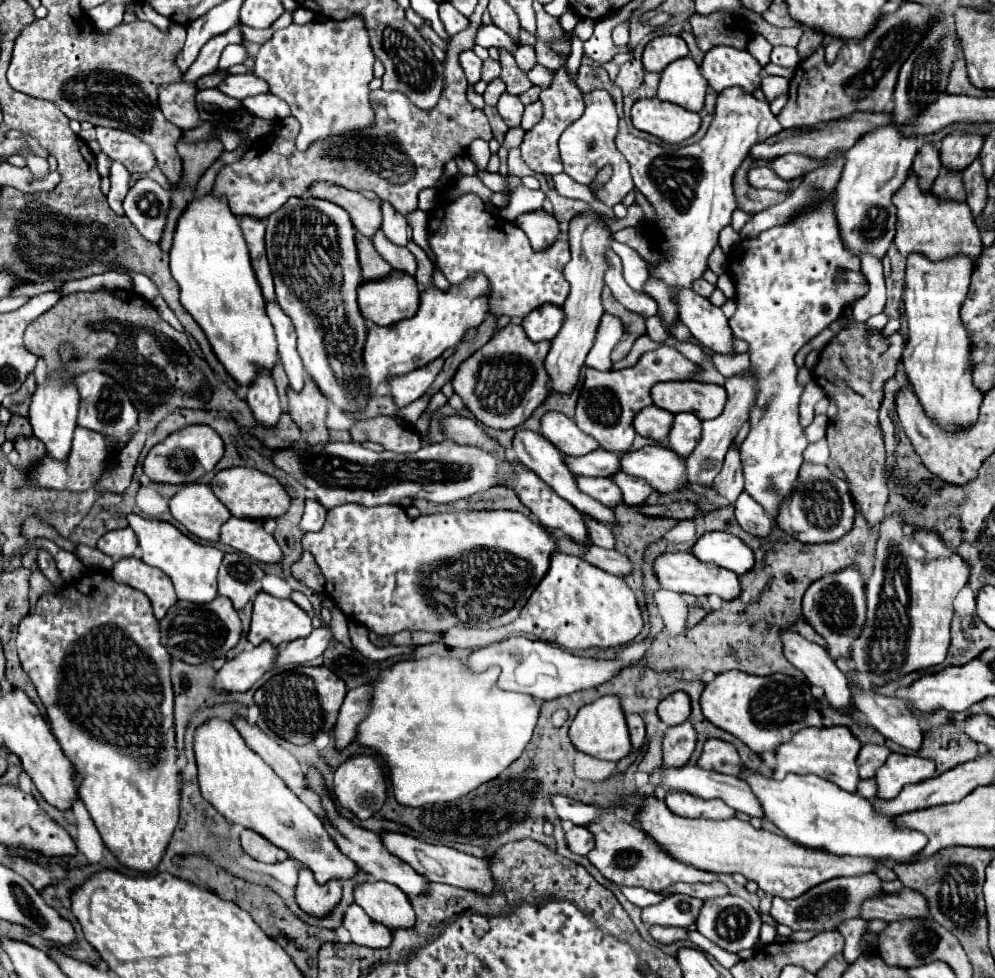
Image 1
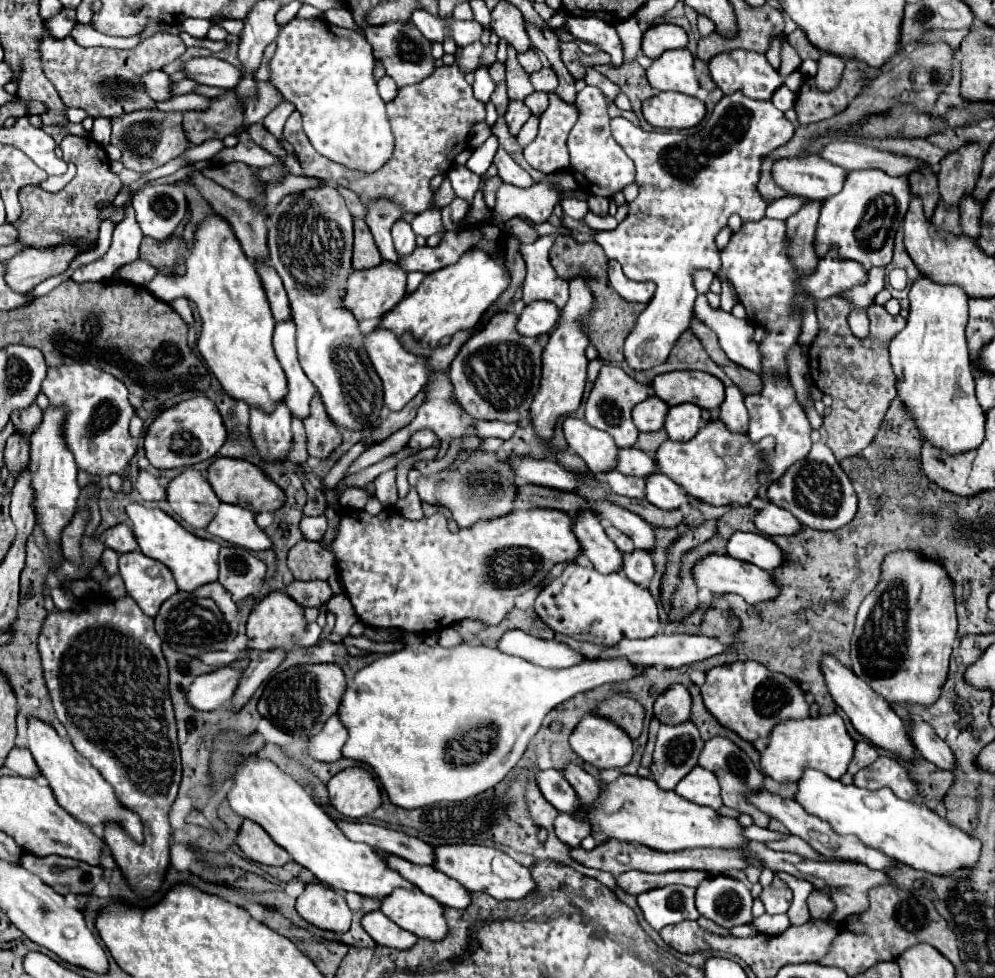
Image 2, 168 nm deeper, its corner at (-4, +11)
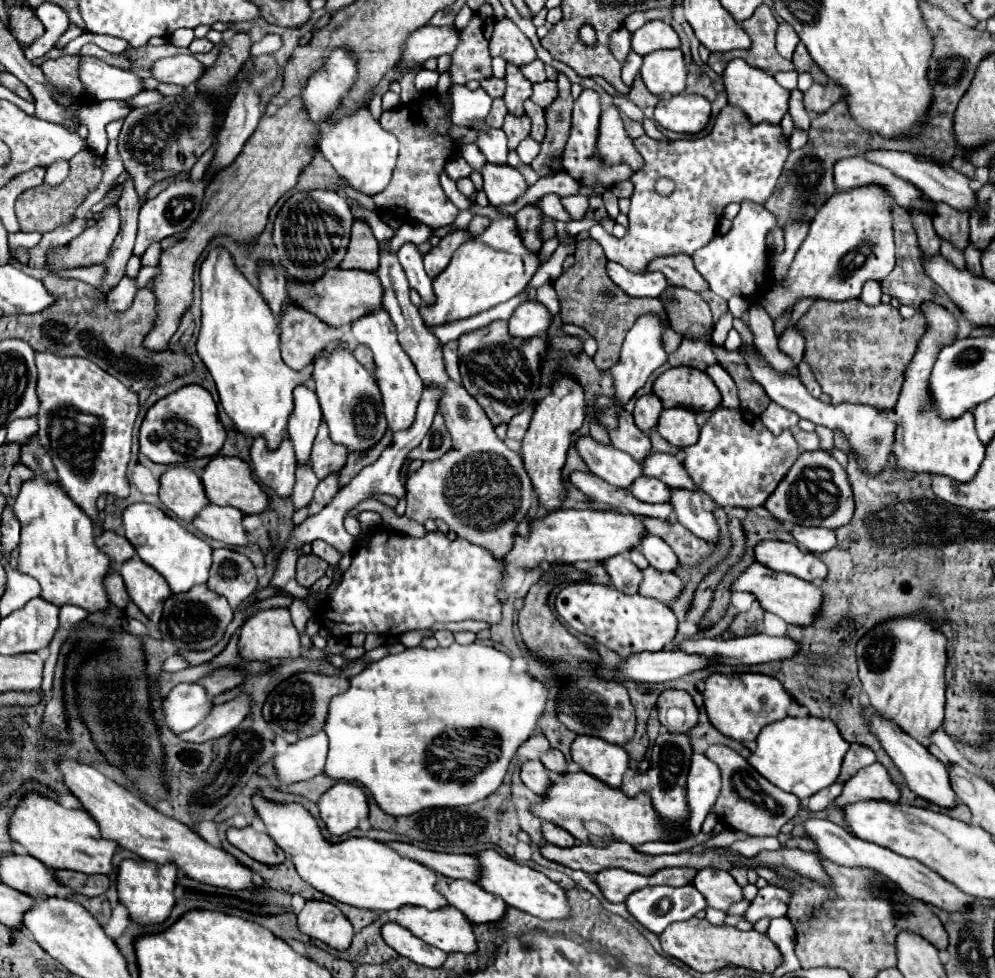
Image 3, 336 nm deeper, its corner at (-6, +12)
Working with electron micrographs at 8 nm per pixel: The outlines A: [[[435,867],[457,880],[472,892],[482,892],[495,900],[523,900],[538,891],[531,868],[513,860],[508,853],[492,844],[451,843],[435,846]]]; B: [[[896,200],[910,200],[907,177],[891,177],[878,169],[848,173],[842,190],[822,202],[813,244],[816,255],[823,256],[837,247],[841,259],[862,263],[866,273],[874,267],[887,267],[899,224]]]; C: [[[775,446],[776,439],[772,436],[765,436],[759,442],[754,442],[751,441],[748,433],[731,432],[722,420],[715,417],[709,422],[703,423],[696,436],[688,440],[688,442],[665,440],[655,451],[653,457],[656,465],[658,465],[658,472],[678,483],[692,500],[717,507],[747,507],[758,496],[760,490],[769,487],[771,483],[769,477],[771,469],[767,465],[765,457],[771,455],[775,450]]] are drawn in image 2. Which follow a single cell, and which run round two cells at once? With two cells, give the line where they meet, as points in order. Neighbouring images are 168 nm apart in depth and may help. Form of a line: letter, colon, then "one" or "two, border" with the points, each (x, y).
A: one
B: one
C: one

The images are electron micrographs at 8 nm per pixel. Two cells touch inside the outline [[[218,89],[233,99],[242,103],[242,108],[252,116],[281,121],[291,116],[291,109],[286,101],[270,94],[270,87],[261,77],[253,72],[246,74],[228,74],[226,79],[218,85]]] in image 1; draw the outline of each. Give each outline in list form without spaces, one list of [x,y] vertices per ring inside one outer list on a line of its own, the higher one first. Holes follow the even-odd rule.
[[[253,72],[246,74],[228,74],[226,79],[218,85],[218,89],[233,99],[243,101],[255,95],[270,93],[270,87],[261,77]]]
[[[274,94],[255,95],[255,97],[243,99],[241,103],[242,108],[247,110],[252,116],[270,119],[274,123],[291,116],[291,109],[286,101]]]

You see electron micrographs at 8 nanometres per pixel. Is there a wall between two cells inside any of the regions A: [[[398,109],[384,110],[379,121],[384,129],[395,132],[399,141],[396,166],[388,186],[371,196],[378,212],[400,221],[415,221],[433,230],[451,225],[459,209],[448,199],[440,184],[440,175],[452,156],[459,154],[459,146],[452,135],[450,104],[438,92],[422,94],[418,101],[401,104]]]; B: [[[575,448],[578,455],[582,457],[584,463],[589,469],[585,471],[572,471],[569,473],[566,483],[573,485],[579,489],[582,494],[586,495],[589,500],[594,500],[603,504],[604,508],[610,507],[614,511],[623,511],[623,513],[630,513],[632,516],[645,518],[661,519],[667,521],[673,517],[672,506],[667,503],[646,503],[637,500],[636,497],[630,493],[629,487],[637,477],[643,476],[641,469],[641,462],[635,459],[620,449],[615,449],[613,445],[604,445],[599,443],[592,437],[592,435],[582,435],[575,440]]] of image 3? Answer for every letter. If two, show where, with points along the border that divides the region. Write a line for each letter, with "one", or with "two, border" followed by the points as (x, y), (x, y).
A: one
B: two, border (589, 472), (597, 474), (610, 484), (628, 489)

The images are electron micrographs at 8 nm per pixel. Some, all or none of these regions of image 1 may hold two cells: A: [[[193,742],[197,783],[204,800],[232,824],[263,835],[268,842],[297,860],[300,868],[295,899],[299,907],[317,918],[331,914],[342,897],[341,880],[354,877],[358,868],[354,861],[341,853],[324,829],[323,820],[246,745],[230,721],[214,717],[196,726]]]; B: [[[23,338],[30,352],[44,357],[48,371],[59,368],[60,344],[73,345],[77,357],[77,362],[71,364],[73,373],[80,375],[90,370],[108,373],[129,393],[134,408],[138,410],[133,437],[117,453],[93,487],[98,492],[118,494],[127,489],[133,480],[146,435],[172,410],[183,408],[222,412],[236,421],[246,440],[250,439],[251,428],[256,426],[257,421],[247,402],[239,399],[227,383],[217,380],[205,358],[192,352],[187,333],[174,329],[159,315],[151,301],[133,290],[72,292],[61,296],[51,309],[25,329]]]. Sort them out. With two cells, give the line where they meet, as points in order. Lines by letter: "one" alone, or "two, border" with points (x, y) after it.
A: two, border (300, 866), (305, 865), (319, 883), (324, 883), (330, 879), (340, 880)
B: one

